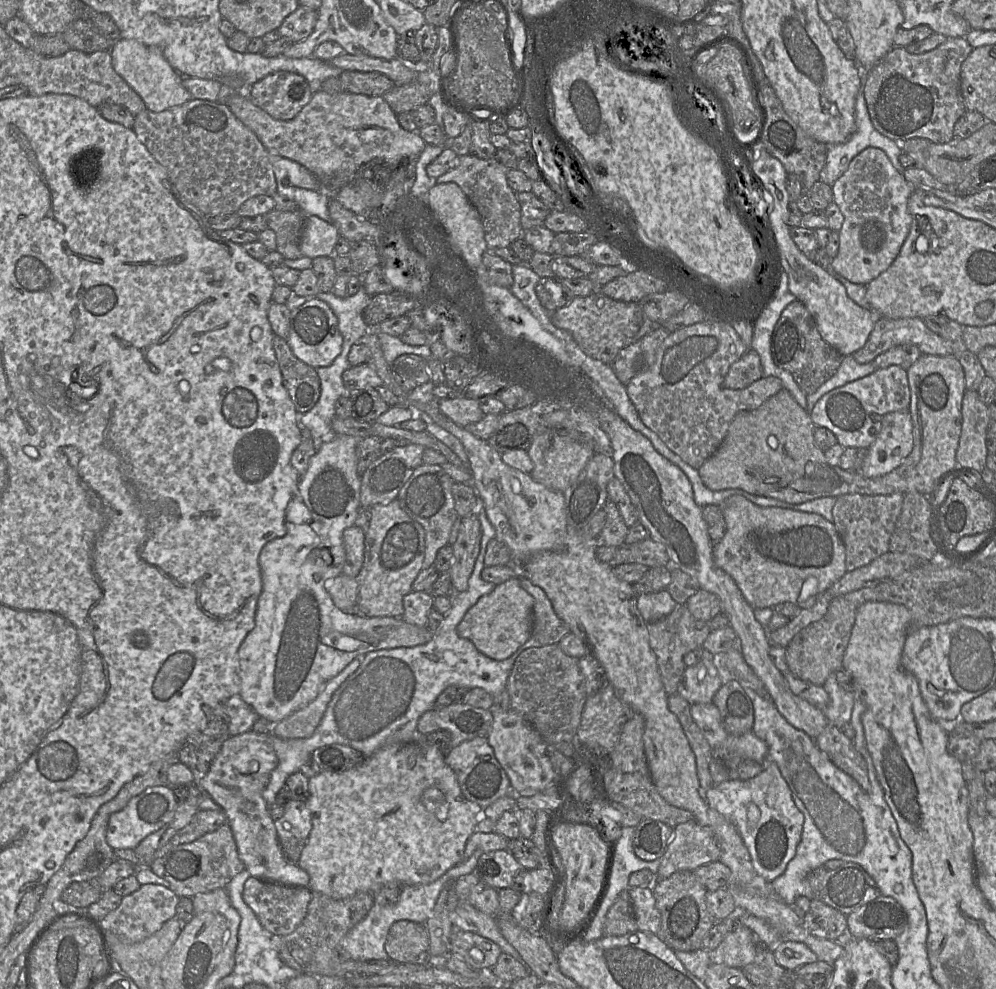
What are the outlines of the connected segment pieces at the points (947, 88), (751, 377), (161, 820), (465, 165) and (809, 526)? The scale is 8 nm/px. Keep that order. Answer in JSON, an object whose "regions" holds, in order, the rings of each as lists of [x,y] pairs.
{"regions":[[[[965,37],[948,38],[947,41],[940,44],[935,49],[922,54],[911,54],[905,49],[905,47],[893,46],[880,61],[878,61],[870,69],[864,72],[863,95],[873,127],[879,133],[897,143],[902,143],[911,138],[925,138],[934,143],[949,142],[954,137],[955,123],[966,111],[965,104],[963,102],[963,97],[960,91],[960,71],[962,63],[970,54],[972,49],[973,48],[966,41]]],[[[749,348],[734,362],[724,379],[725,387],[729,389],[744,389],[763,377],[763,367],[759,354]]],[[[170,785],[147,788],[133,797],[120,811],[113,813],[108,822],[106,840],[114,850],[135,849],[142,840],[172,820],[179,801]]],[[[471,154],[458,156],[457,165],[435,179],[436,184],[453,182],[464,192],[470,203],[477,210],[484,230],[487,249],[508,247],[522,236],[521,207],[517,193],[508,185],[508,168],[494,157],[480,159]]],[[[733,495],[727,498],[721,505],[726,532],[723,538],[713,547],[713,559],[719,568],[729,574],[735,581],[743,596],[753,609],[773,608],[783,602],[790,602],[801,609],[811,608],[818,597],[838,581],[846,572],[846,550],[840,535],[833,522],[829,522],[817,513],[802,512],[780,507],[761,507],[741,495]]]]}

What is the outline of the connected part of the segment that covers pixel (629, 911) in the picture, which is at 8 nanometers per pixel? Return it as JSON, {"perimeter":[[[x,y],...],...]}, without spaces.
{"perimeter":[[[629,889],[624,890],[608,910],[604,926],[606,936],[624,936],[638,930]]]}

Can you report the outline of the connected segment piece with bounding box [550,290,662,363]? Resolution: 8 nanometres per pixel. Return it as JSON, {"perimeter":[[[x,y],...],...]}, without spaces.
{"perimeter":[[[599,290],[588,296],[574,297],[567,305],[550,313],[555,327],[570,332],[586,355],[604,363],[611,363],[622,348],[662,326],[648,319],[638,302],[614,300]]]}

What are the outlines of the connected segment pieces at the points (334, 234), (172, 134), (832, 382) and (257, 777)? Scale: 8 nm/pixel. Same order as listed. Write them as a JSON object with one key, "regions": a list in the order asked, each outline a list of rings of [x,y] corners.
{"regions":[[[[315,215],[306,216],[300,236],[300,251],[311,259],[318,256],[333,256],[340,234],[333,223]]],[[[192,99],[161,112],[146,108],[135,116],[132,130],[166,168],[180,196],[206,217],[235,213],[247,199],[277,192],[268,150],[226,104]]],[[[853,355],[843,357],[837,372],[825,383],[823,383],[814,393],[806,396],[807,411],[810,414],[815,403],[827,392],[841,387],[847,383],[863,378],[876,370],[874,362],[865,364],[858,363]]],[[[247,731],[237,736],[228,737],[213,760],[209,772],[201,780],[204,793],[209,795],[222,807],[230,825],[239,857],[251,876],[289,886],[308,887],[310,877],[298,864],[287,860],[281,848],[274,820],[269,813],[269,806],[263,798],[271,772],[279,763],[277,754],[271,743],[270,734]]]]}

